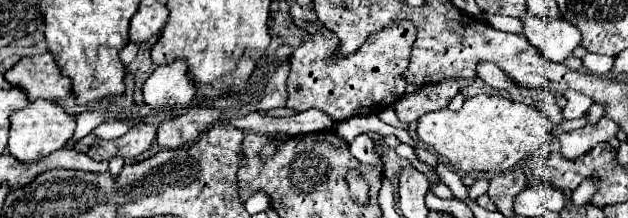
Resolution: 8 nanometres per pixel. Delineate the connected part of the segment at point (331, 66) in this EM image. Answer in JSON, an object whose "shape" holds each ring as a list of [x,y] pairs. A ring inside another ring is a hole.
{"shape":[[[396,24],[388,30],[370,34],[368,40],[348,56],[340,56],[340,40],[330,30],[322,26],[318,32],[310,34],[310,42],[294,48],[290,58],[290,76],[288,76],[288,102],[286,108],[304,112],[318,108],[332,116],[332,120],[342,122],[358,114],[378,114],[380,110],[392,106],[398,98],[404,96],[404,72],[410,62],[410,48],[414,44],[416,32],[412,26]]]}

